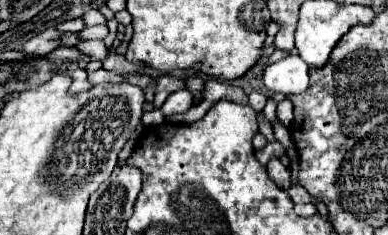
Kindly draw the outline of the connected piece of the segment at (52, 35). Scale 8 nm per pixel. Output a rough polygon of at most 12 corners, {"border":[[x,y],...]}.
{"border":[[51,27],[23,47],[31,55],[49,55],[61,45],[61,33]]}

